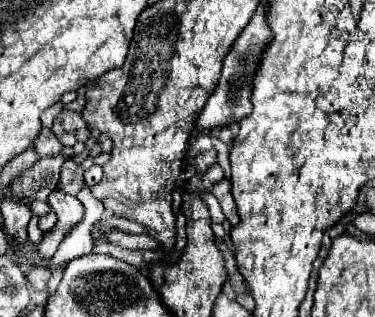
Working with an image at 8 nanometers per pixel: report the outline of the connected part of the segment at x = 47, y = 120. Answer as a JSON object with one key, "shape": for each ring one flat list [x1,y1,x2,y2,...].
{"shape":[[55,103,55,105,49,107,47,111,43,111,43,115,41,115,43,127,51,127,51,125,53,125,53,119,61,113,61,109,63,109,63,105,61,105,61,103]]}

